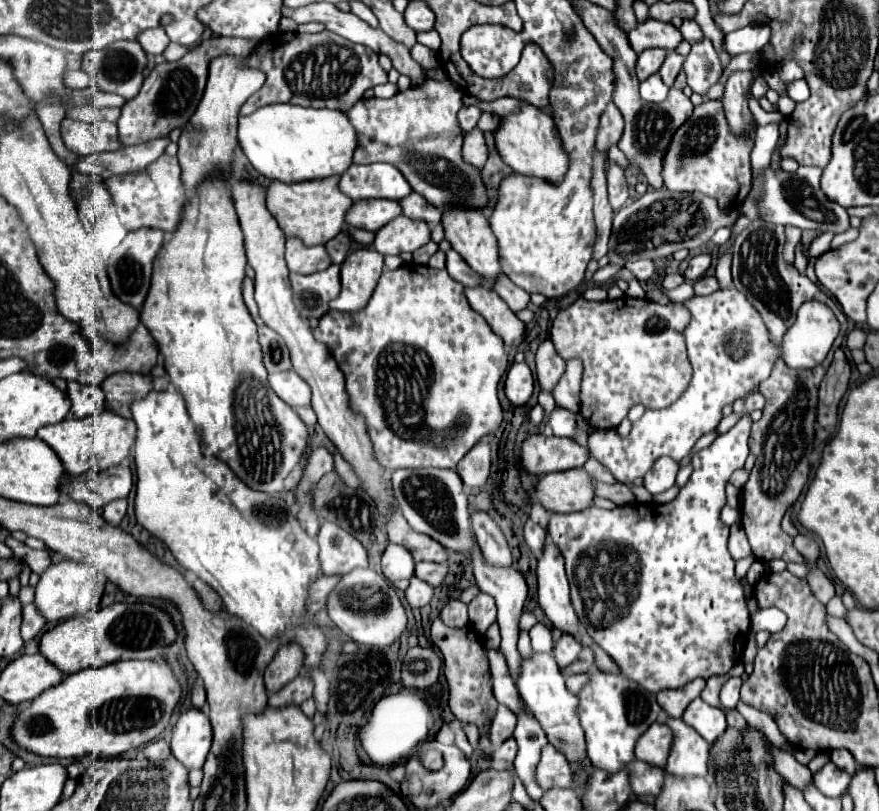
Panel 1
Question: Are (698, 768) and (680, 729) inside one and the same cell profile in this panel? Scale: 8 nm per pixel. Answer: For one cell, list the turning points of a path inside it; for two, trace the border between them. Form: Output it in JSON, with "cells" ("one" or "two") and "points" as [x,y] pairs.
{"cells":"one","points":[[684,749]]}

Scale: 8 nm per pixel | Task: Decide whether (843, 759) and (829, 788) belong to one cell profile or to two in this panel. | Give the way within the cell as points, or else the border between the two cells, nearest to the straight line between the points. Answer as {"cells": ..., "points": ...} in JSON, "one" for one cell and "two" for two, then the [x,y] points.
{"cells":"two","points":[[830,762],[833,762],[837,767],[840,767],[852,776]]}

